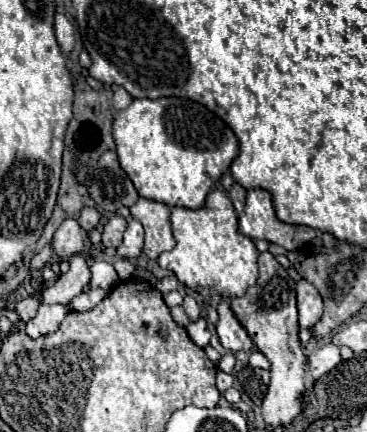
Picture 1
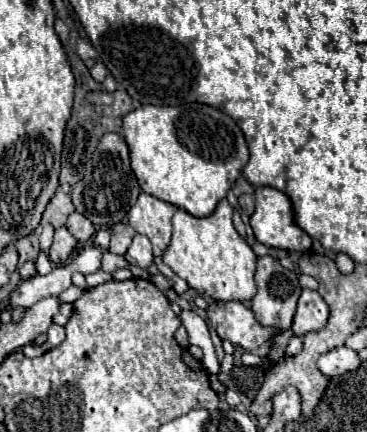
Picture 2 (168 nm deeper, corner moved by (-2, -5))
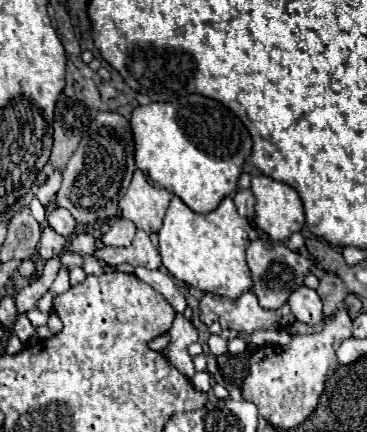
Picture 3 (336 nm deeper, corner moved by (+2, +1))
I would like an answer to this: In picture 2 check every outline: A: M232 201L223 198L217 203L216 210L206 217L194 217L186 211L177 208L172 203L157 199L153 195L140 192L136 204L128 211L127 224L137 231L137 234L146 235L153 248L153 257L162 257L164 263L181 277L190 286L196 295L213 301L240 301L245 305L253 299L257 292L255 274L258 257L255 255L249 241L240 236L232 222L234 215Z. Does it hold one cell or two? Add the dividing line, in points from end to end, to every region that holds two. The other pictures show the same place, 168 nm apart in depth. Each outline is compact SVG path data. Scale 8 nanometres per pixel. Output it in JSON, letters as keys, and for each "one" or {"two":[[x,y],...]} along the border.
{"A":{"two":[[177,208],[171,219],[172,230],[170,240],[161,256]]}}

